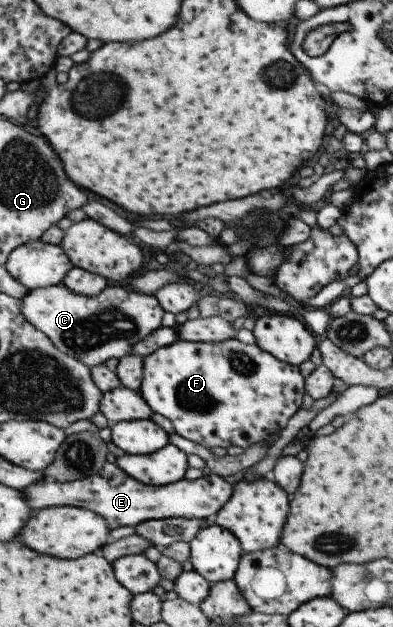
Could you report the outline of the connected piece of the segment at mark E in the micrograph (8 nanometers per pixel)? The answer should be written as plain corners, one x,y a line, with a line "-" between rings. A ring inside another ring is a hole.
116,463
103,465
102,472
98,476
72,482
46,478
23,491
34,512
53,506
85,508
101,514
110,529
125,527
125,525
135,528
146,521
167,518
214,520
215,515
232,498
233,492
233,484
230,485
223,476
213,473
197,480
182,479
166,486
148,486
131,477

